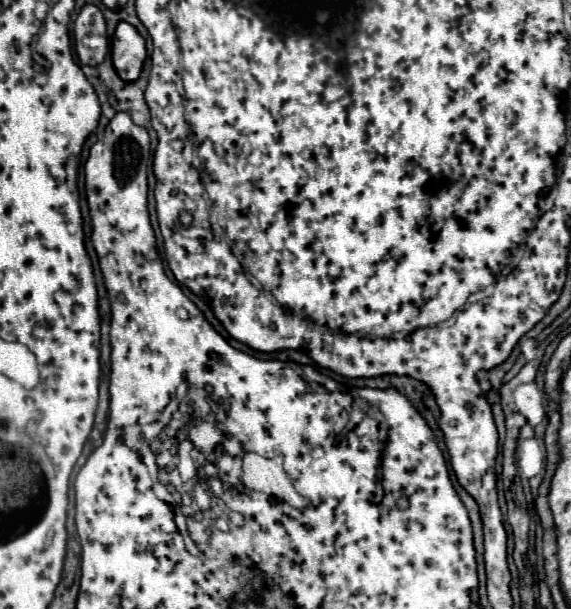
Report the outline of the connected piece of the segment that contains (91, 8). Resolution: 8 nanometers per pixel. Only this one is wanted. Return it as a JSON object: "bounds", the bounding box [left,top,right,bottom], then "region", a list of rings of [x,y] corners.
{"bounds":[74,4,108,66],"region":[[[86,4],[74,22],[76,54],[82,64],[98,66],[108,54],[106,22],[102,12],[94,4]]]}

